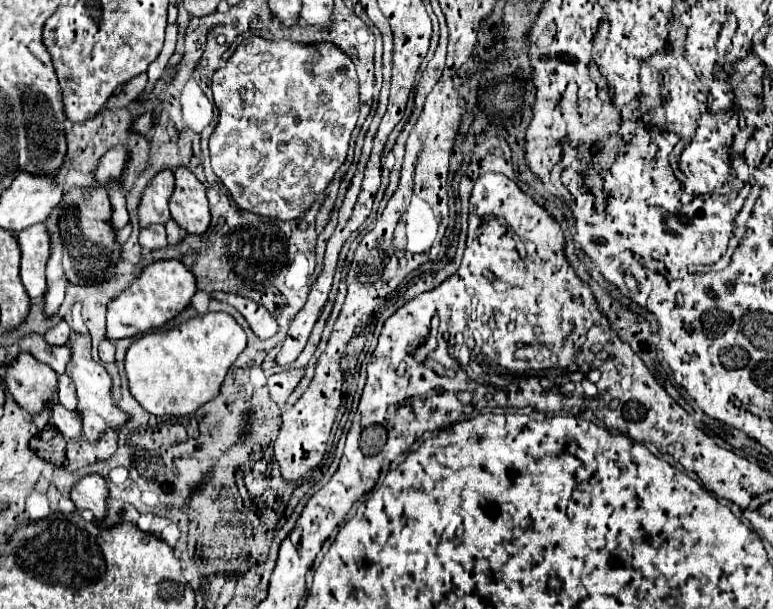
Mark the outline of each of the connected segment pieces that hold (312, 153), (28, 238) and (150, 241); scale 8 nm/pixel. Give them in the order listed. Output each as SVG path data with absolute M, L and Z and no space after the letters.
M250 36L250 38L244 40L244 44L240 44L236 48L236 52L226 62L226 66L220 68L212 76L212 92L214 92L214 104L216 104L218 112L220 112L218 126L214 128L214 132L210 136L212 170L220 178L220 182L226 186L226 190L232 194L232 200L242 210L252 212L252 214L258 214L258 216L276 218L276 220L282 220L282 222L290 222L290 220L304 218L304 214L308 212L308 208L328 188L328 184L332 182L334 174L344 164L346 154L348 154L348 142L350 142L352 130L354 130L356 120L358 120L358 104L360 104L360 100L358 100L358 76L356 76L356 70L354 70L352 60L346 54L342 54L340 50L336 50L336 46L328 46L328 44L320 44L320 46L300 46L300 44L288 42L288 40L270 42L270 40L264 40L260 36Z
M44 224L30 226L18 234L22 252L20 278L32 304L40 304L46 292L46 262L50 256L50 238Z
M150 226L150 228L142 230L140 232L140 246L144 250L166 248L168 242L166 242L166 230L164 230L164 226Z

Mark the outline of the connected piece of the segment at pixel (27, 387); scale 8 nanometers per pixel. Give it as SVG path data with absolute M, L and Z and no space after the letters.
M20 352L18 358L6 366L6 388L32 416L58 404L58 378L54 370L34 360L28 352Z

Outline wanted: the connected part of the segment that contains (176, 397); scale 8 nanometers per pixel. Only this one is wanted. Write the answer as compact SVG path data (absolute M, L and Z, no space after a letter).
M208 312L204 316L196 316L168 332L154 332L146 334L132 342L132 346L126 352L126 374L128 374L128 386L130 394L138 400L138 404L148 410L154 416L188 416L194 414L200 406L214 400L220 394L220 386L230 370L230 366L236 362L236 358L246 348L246 334L236 324L236 320L230 314L224 312Z

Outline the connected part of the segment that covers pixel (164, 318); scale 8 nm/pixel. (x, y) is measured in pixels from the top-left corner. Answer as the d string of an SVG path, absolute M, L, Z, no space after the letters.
M168 260L168 262L154 262L146 266L142 274L132 282L132 286L110 302L108 326L106 326L108 338L114 340L130 338L164 326L168 320L176 318L180 312L184 312L190 306L196 290L198 290L196 278L182 262Z

